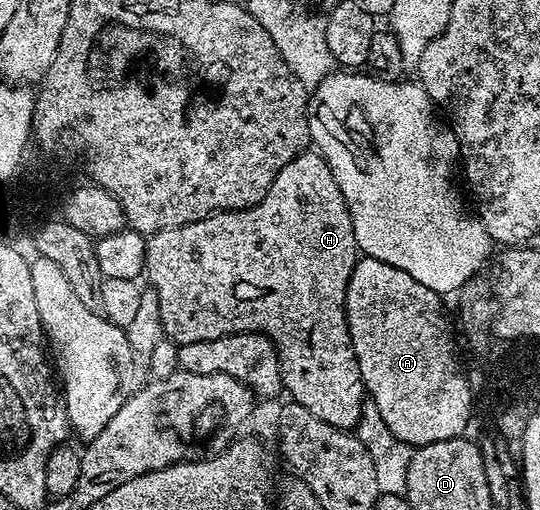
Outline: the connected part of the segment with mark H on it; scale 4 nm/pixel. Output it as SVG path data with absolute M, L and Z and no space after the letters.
M307 150L292 162L288 162L288 166L284 166L284 170L280 170L280 174L276 174L268 195L260 203L253 204L251 208L238 208L235 212L214 212L211 216L204 217L203 220L155 232L146 241L144 276L145 279L150 279L150 284L154 287L151 288L152 295L158 300L162 331L167 337L172 338L176 345L181 346L201 340L215 340L221 336L232 336L235 332L261 332L274 344L278 355L278 365L282 368L282 387L287 393L290 391L289 399L310 411L316 418L322 419L328 426L354 430L362 421L362 409L368 400L368 393L362 384L360 366L354 357L345 310L346 287L359 259L360 249L356 242L356 234L344 194L340 194L340 186L336 186L336 178L321 155L317 151Z

